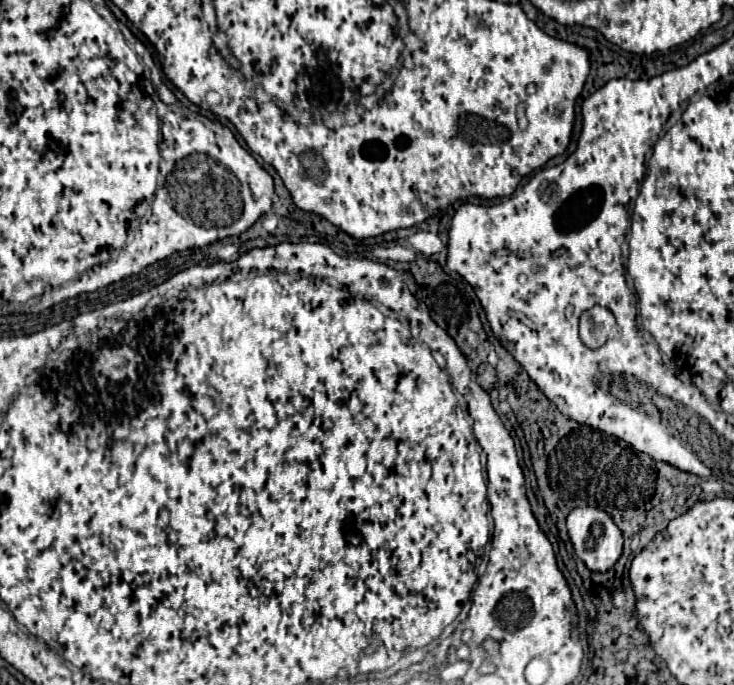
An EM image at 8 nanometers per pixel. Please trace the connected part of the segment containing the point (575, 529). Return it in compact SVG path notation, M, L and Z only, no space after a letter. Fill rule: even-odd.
M577 507L567 517L567 529L575 553L585 561L591 571L607 571L611 569L623 551L623 533L613 521L613 517L599 507Z

